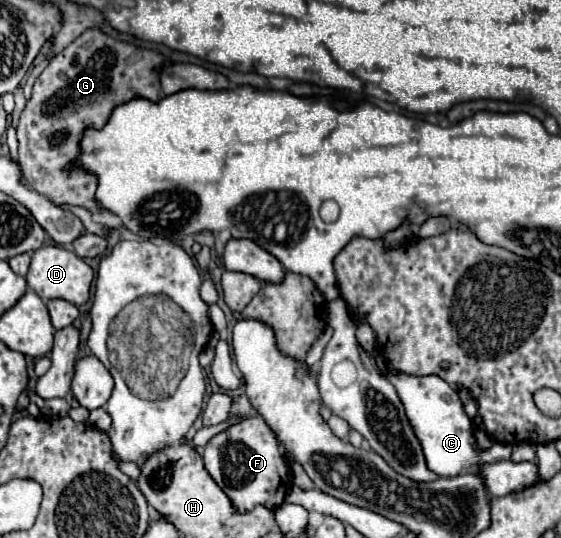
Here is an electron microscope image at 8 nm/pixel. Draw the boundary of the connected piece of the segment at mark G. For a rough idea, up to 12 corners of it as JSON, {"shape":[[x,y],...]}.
{"shape":[[87,28],[37,78],[17,126],[27,184],[93,214],[71,168],[83,128],[159,100],[155,50]]}

